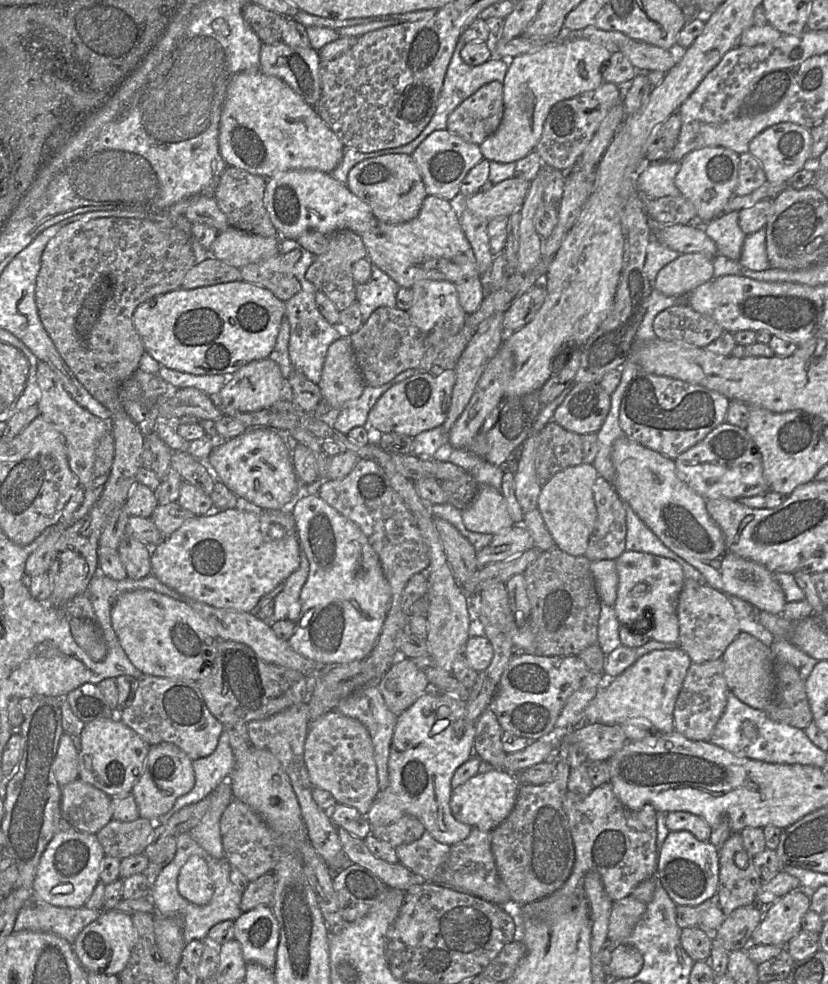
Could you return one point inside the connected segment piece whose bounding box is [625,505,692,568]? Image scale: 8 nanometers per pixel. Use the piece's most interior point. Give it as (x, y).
(639, 538)

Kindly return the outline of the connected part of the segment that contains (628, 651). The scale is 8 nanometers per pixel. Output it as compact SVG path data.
M650 640L645 645L636 648L620 645L606 656L604 666L606 678L613 679L619 676L640 657L649 652L654 650L673 649L676 646L678 646L676 643L663 643L654 640Z

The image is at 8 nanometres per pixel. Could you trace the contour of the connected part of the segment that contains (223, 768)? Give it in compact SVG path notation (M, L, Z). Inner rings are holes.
M225 730L220 735L215 751L208 757L194 760L192 767L195 774L194 787L187 794L177 798L173 807L155 821L156 825L166 823L180 809L204 799L219 784L229 779L236 767L236 760Z

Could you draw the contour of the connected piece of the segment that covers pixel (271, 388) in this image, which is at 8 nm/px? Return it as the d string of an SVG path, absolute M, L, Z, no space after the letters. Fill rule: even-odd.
M267 357L251 361L239 368L223 385L215 399L223 414L233 417L267 408L283 398L288 398L288 379L283 377L277 363Z

